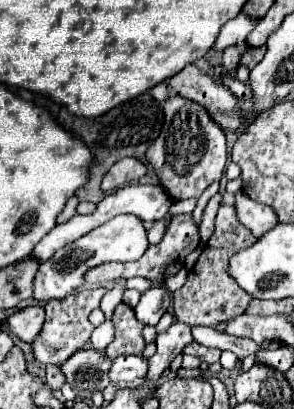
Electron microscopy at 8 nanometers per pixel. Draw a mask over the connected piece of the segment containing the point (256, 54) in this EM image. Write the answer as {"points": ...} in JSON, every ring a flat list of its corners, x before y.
{"points":[[262,46,262,48,252,48,250,52,246,52,246,54,241,57,239,65,243,65,249,70,252,70,254,66,264,58,264,54,266,54,266,48,264,48,264,46]]}

